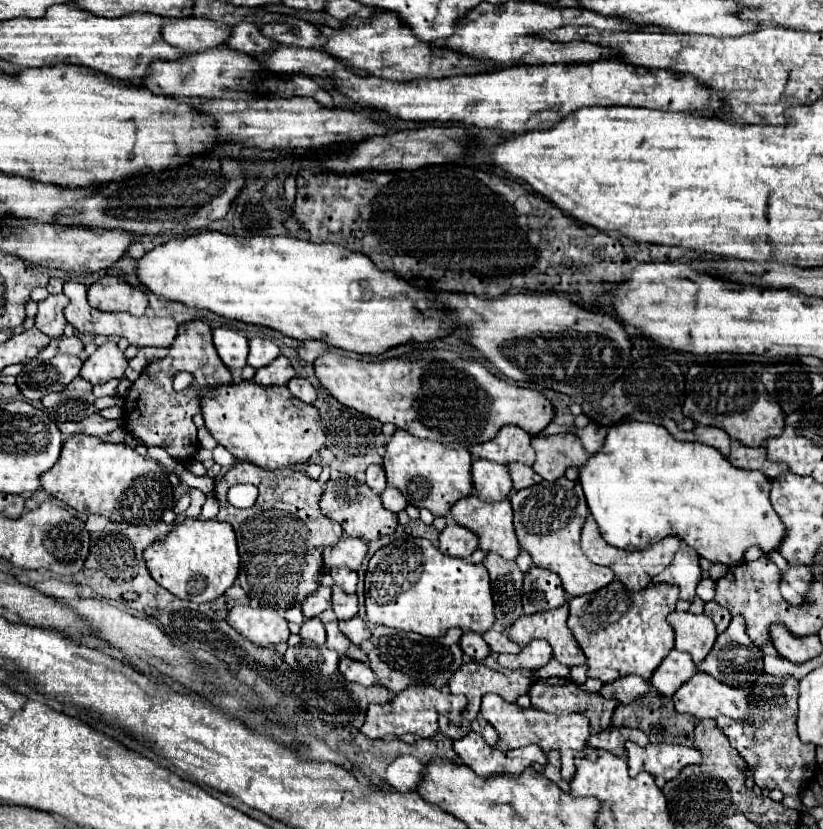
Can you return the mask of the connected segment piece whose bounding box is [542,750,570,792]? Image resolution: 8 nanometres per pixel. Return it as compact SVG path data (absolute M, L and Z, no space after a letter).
M556 750L548 752L548 764L544 766L542 774L544 774L548 780L552 780L554 784L558 784L558 786L560 786L560 790L564 790L564 792L568 792L568 790L570 790L568 782L564 782L564 780L562 780L562 776L560 776L560 754L556 754Z

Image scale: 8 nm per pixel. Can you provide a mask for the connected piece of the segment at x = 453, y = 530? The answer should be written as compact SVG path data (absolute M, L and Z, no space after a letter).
M448 520L448 526L440 534L438 550L454 558L468 558L476 548L478 548L478 538L470 530Z

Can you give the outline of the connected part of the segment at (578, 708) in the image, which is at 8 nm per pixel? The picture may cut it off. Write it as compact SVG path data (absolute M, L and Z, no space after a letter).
M568 678L538 680L528 692L532 706L550 714L572 714L580 712L590 720L594 732L606 730L610 726L616 700L606 700L600 694L590 694L580 686L572 684Z

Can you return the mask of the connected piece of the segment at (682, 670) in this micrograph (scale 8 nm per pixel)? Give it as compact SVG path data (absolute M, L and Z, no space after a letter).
M670 650L670 654L664 658L664 662L652 674L650 682L660 694L672 696L696 672L698 672L698 668L692 662L690 654L684 654L684 652L678 652L678 650Z

